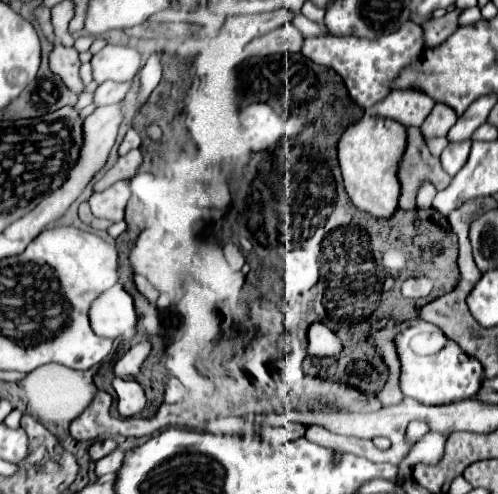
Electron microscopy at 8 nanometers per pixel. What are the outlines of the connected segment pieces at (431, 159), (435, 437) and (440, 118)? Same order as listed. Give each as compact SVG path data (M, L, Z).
M408 128L408 138L410 146L406 148L404 154L404 174L408 174L408 182L414 182L412 186L418 186L422 178L428 178L436 190L442 190L450 184L450 176L444 174L440 160L430 154L430 150L424 146L420 130L418 128Z
M428 432L422 440L418 440L410 452L404 456L404 462L398 464L398 476L400 478L410 478L412 470L418 462L424 464L438 464L442 454L444 454L444 444L448 436L442 432Z
M436 104L432 114L426 118L426 122L422 124L422 134L426 138L434 138L434 136L446 136L448 130L456 124L458 116L456 112L452 112L452 108Z

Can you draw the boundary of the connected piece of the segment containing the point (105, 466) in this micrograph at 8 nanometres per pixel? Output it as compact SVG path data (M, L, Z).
M114 450L114 452L106 454L106 458L100 458L96 462L96 474L102 476L102 474L108 474L108 472L118 472L120 466L122 466L122 460L124 460L122 450Z

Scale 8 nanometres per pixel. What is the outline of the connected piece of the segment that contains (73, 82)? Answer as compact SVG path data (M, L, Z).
M56 44L54 50L50 52L50 72L56 74L68 88L72 88L76 94L82 90L82 82L78 78L78 68L80 68L80 60L78 60L78 52L74 48Z

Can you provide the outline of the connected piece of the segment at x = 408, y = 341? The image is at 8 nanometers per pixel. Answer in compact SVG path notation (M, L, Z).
M416 322L402 328L394 336L396 354L400 360L400 390L404 396L416 398L424 404L444 404L460 398L472 398L480 390L482 366L476 358L464 354L456 342L448 340L438 326Z

